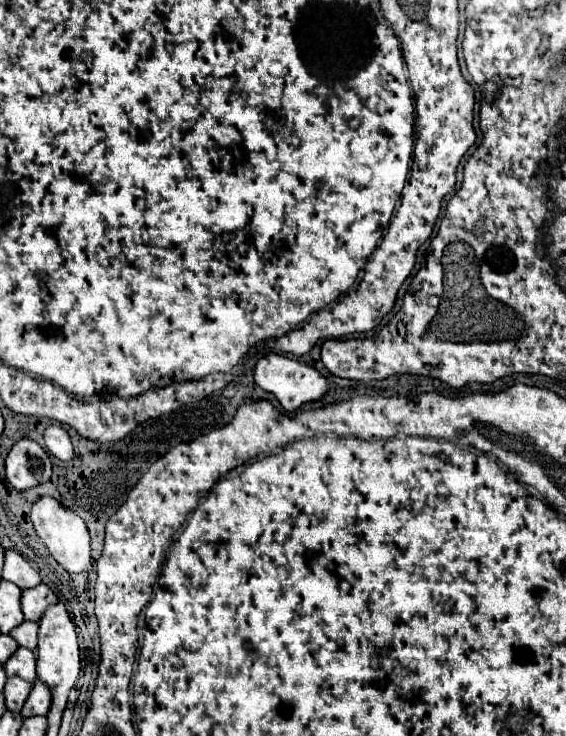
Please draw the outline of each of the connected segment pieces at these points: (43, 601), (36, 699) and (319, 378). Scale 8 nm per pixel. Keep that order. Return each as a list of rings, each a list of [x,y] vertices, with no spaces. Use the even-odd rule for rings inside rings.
[[[39,584],[37,588],[27,588],[21,594],[21,608],[27,620],[39,622],[39,618],[43,616],[45,608],[51,604],[57,604],[57,596],[49,590],[49,586]]]
[[[35,680],[33,682],[33,688],[29,692],[29,698],[21,710],[21,716],[23,718],[29,718],[29,716],[45,716],[49,712],[49,706],[51,706],[51,692],[49,688],[41,682],[41,680]]]
[[[267,354],[265,358],[259,360],[259,364],[255,368],[255,382],[263,390],[271,392],[287,412],[295,412],[305,402],[317,402],[329,392],[329,382],[319,370],[315,370],[313,366],[303,364],[295,358],[287,358],[287,356],[279,356],[279,354]]]

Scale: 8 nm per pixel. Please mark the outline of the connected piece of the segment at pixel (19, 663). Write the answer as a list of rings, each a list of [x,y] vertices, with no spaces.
[[[19,648],[7,662],[5,662],[5,672],[7,676],[19,676],[27,682],[33,682],[35,676],[35,652],[31,652],[29,648]]]

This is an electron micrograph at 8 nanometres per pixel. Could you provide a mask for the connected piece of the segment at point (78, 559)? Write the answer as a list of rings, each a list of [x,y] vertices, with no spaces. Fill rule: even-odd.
[[[43,496],[39,498],[33,508],[31,508],[31,522],[39,534],[39,538],[45,542],[45,546],[49,548],[51,556],[67,570],[67,572],[83,572],[91,566],[91,548],[89,548],[89,532],[85,522],[69,508],[61,506],[55,498],[51,496]]]

